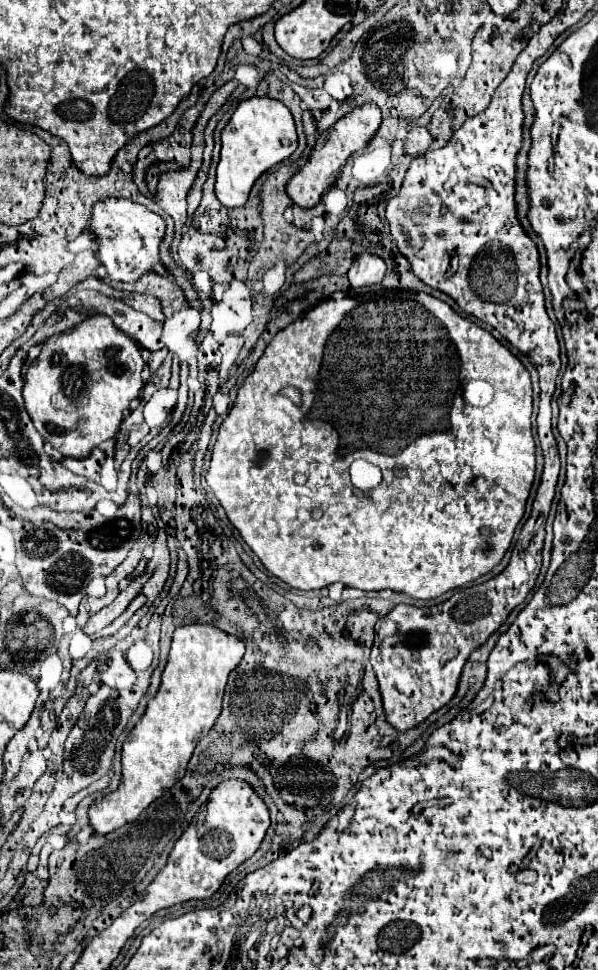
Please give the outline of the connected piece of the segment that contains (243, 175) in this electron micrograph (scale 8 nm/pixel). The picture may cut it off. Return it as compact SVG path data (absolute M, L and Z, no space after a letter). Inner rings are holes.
M250 97L246 101L240 101L232 119L222 131L222 151L216 169L218 201L228 209L242 207L248 201L248 193L254 181L264 171L290 157L296 151L296 147L296 123L286 105L270 97Z

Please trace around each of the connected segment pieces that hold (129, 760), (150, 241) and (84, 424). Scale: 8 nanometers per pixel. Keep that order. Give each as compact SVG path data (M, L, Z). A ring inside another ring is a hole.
M184 625L174 631L172 649L168 655L166 669L162 673L162 685L158 689L158 695L150 699L146 713L138 721L138 725L130 731L122 745L122 783L116 789L116 793L104 795L96 799L88 811L90 825L98 835L106 835L118 827L122 827L128 821L138 819L138 815L158 797L162 797L178 779L184 777L186 765L194 753L194 747L200 743L202 737L210 733L214 727L220 711L222 711L222 697L224 687L228 681L228 675L238 667L246 651L246 645L240 637L230 635L214 625Z
M110 197L108 201L98 201L92 209L90 225L86 231L90 231L96 237L98 243L98 259L104 265L108 277L112 281L124 281L132 283L140 275L154 269L158 259L158 247L164 237L164 219L144 205L138 205L130 199Z
M92 315L74 329L54 335L42 343L42 353L24 373L24 405L44 441L48 441L64 457L84 459L94 447L116 437L130 401L138 399L144 387L144 381L140 379L142 369L144 361L140 357L140 345L122 333L106 315Z

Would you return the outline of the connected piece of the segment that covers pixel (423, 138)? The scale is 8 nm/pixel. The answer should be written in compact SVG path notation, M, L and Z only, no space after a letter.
M412 127L406 135L406 141L404 141L404 151L406 155L410 157L418 157L418 155L424 155L432 145L432 135L428 133L426 127Z

